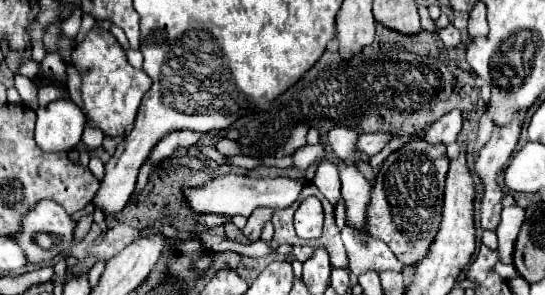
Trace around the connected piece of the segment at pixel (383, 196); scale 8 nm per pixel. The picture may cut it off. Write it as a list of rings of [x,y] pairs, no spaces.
[[[421,130],[405,138],[405,144],[385,158],[367,208],[369,234],[383,240],[403,264],[415,264],[425,258],[429,244],[437,234],[443,208],[443,188],[449,170],[447,146],[429,144],[419,132]]]

